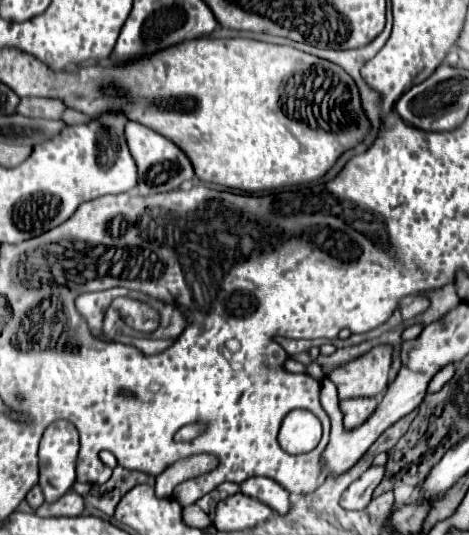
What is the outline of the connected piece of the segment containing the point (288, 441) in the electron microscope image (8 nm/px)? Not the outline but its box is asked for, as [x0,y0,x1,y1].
[279,409,321,453]

